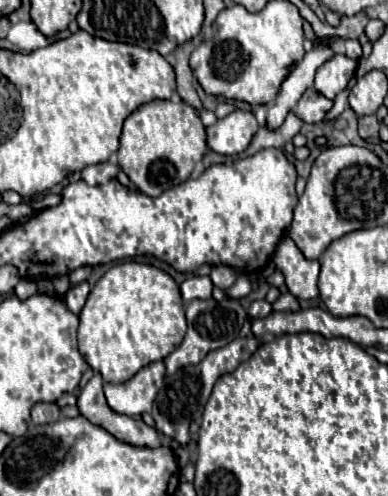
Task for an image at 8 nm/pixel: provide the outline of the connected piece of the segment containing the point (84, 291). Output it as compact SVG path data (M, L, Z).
M83 282L83 284L79 284L77 288L69 290L69 294L65 296L65 304L67 304L67 308L69 308L73 314L79 314L79 312L81 312L81 308L85 306L85 300L87 300L87 296L89 296L89 290L91 290L91 286L89 286L87 282Z

